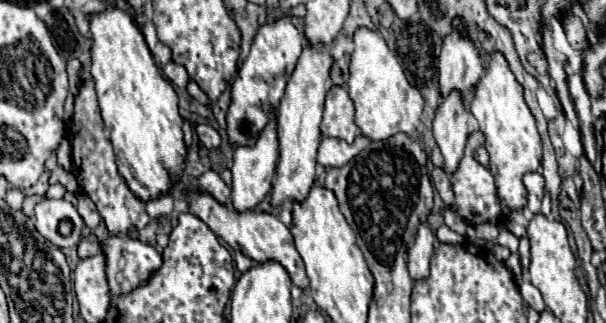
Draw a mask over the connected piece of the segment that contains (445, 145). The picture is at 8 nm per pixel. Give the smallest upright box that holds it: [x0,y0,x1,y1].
[434,92,470,176]

